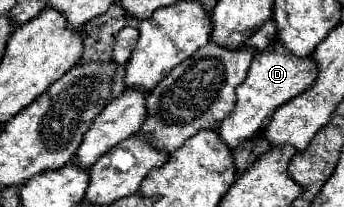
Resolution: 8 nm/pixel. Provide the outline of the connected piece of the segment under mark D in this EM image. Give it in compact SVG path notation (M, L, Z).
M276 41L268 45L266 51L254 53L254 61L250 65L246 81L236 87L236 107L232 115L224 119L224 123L220 123L220 129L218 129L220 139L230 149L238 149L242 143L252 139L258 133L258 129L262 129L272 119L274 109L278 105L290 101L292 97L308 89L314 79L316 79L314 63L310 59L292 59L292 55L288 55L284 47L280 47L280 43Z

